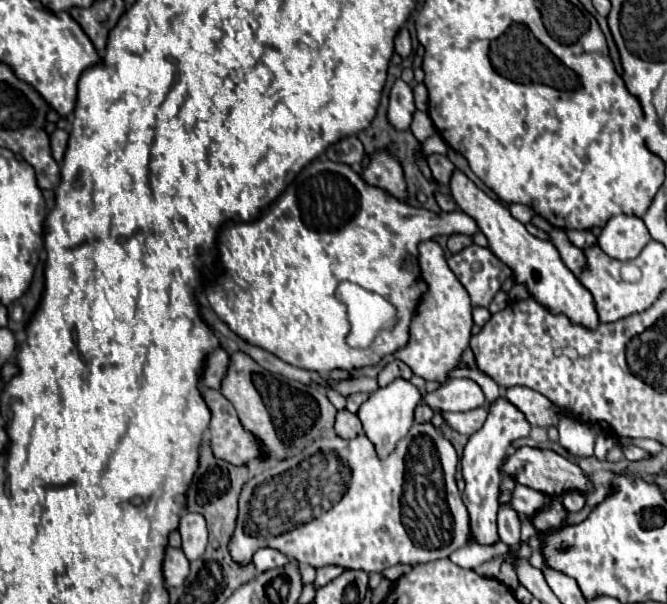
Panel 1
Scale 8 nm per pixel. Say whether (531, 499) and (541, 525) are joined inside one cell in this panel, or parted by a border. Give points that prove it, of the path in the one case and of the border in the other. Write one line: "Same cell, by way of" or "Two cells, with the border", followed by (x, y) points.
Two cells, with the border (533, 516), (539, 512), (547, 512), (547, 510), (551, 508), (552, 502), (550, 497)

